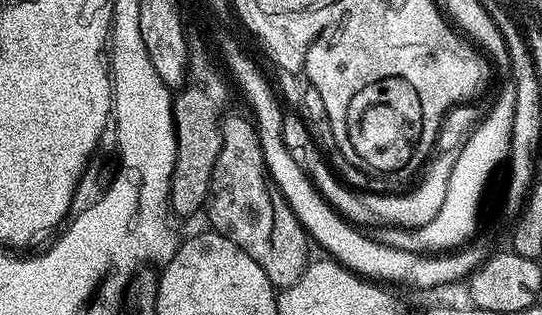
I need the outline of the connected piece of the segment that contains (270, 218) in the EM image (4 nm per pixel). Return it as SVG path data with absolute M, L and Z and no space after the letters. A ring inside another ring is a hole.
M235 114L222 119L223 143L213 168L205 215L211 221L210 229L233 240L241 252L249 252L274 286L292 286L307 267L309 235L272 180L256 123L248 118Z

